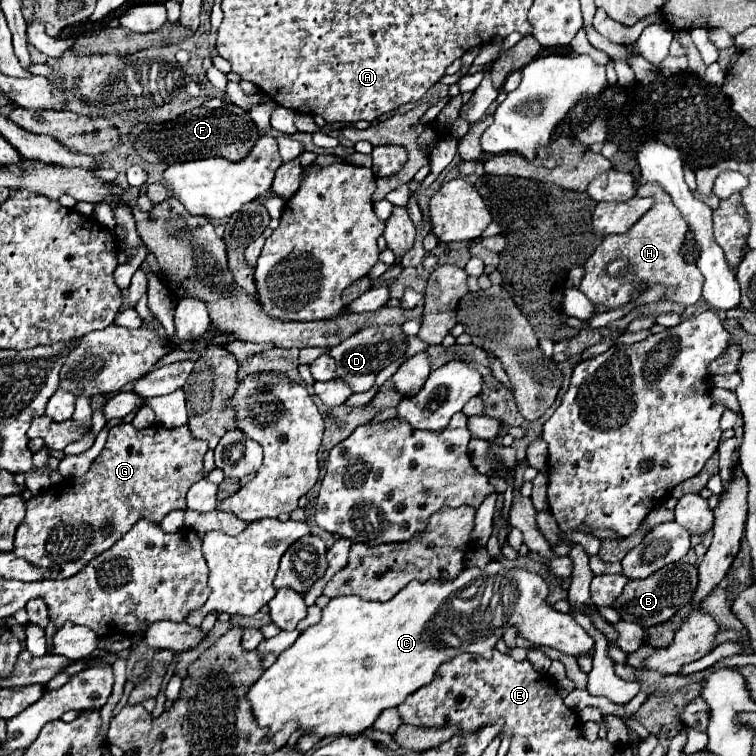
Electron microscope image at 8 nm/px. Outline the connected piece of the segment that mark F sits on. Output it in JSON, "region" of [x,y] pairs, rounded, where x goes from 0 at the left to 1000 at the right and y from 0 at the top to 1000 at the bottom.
{"region":[[[299,136],[288,144],[262,142],[212,165],[196,165],[183,173],[175,171],[169,187],[180,197],[180,205],[193,216],[228,218],[235,213],[254,213],[254,210],[272,210],[272,208],[294,208],[307,216],[315,216],[328,208],[341,181],[344,176],[336,160],[331,157],[328,147],[307,136]]]}

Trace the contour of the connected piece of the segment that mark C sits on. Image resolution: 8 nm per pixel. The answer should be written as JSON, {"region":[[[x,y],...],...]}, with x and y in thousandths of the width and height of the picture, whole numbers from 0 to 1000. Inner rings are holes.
{"region":[[[651,739],[640,753],[614,753],[611,761],[606,761],[601,769],[587,769],[587,766],[571,766],[571,769],[563,769],[563,771],[556,771],[556,769],[542,769],[532,782],[526,782],[516,795],[484,795],[484,792],[476,792],[471,787],[455,787],[455,790],[442,790],[429,806],[426,806],[426,819],[418,824],[418,827],[410,827],[405,835],[397,837],[397,843],[392,845],[392,851],[378,858],[376,864],[370,864],[370,869],[362,874],[360,882],[354,882],[349,888],[349,893],[328,911],[325,917],[325,925],[331,927],[333,933],[333,943],[336,943],[336,951],[341,956],[341,962],[349,962],[354,964],[354,978],[362,975],[362,970],[368,964],[373,964],[378,956],[384,954],[392,954],[394,956],[394,964],[402,972],[421,972],[421,975],[437,975],[437,972],[468,972],[468,970],[476,970],[476,967],[484,967],[487,962],[492,962],[492,956],[497,954],[497,948],[508,940],[508,938],[516,938],[516,935],[524,935],[529,933],[542,917],[548,917],[550,911],[566,906],[577,890],[577,885],[601,869],[601,858],[603,861],[619,861],[619,864],[635,864],[635,866],[646,866],[646,861],[651,861],[656,856],[656,848],[659,843],[667,840],[669,829],[680,827],[685,832],[685,840],[690,840],[693,845],[698,845],[704,853],[709,856],[717,856],[717,853],[725,853],[730,858],[738,858],[741,864],[746,866],[757,866],[757,869],[765,869],[765,866],[775,866],[778,861],[783,861],[786,856],[786,845],[749,811],[738,811],[733,808],[722,795],[722,787],[725,787],[725,774],[722,769],[709,761],[709,758],[701,758],[701,755],[690,755],[690,753],[672,753],[667,745]]]}

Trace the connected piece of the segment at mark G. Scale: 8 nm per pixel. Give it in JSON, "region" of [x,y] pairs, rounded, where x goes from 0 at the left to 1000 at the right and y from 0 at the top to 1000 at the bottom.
{"region":[[[159,560],[159,562],[148,565],[148,567],[146,567],[146,575],[143,575],[143,589],[135,594],[135,599],[130,602],[130,607],[119,615],[116,626],[111,628],[111,639],[103,639],[101,634],[85,634],[82,639],[69,642],[69,644],[53,649],[50,655],[45,655],[45,657],[40,657],[40,660],[34,663],[34,684],[32,684],[32,689],[24,694],[24,702],[21,702],[21,710],[19,710],[19,731],[21,731],[24,737],[32,737],[32,739],[34,739],[37,745],[42,745],[45,750],[56,753],[56,766],[90,766],[90,763],[101,761],[101,758],[103,758],[106,753],[111,753],[124,737],[130,737],[132,731],[138,731],[140,726],[146,726],[164,705],[169,705],[172,697],[175,697],[183,687],[190,687],[190,684],[193,684],[196,689],[209,692],[222,676],[228,676],[228,673],[233,673],[233,671],[246,673],[246,649],[251,647],[251,642],[257,642],[259,636],[267,634],[267,620],[270,620],[270,612],[267,612],[267,610],[270,610],[270,599],[272,599],[272,597],[275,597],[275,586],[270,586],[270,583],[254,578],[254,573],[249,570],[246,562],[230,565],[230,567],[220,567],[220,565],[214,565],[214,562],[206,560],[206,562],[198,562],[198,565],[193,565],[193,567],[180,567],[175,560]]]}

